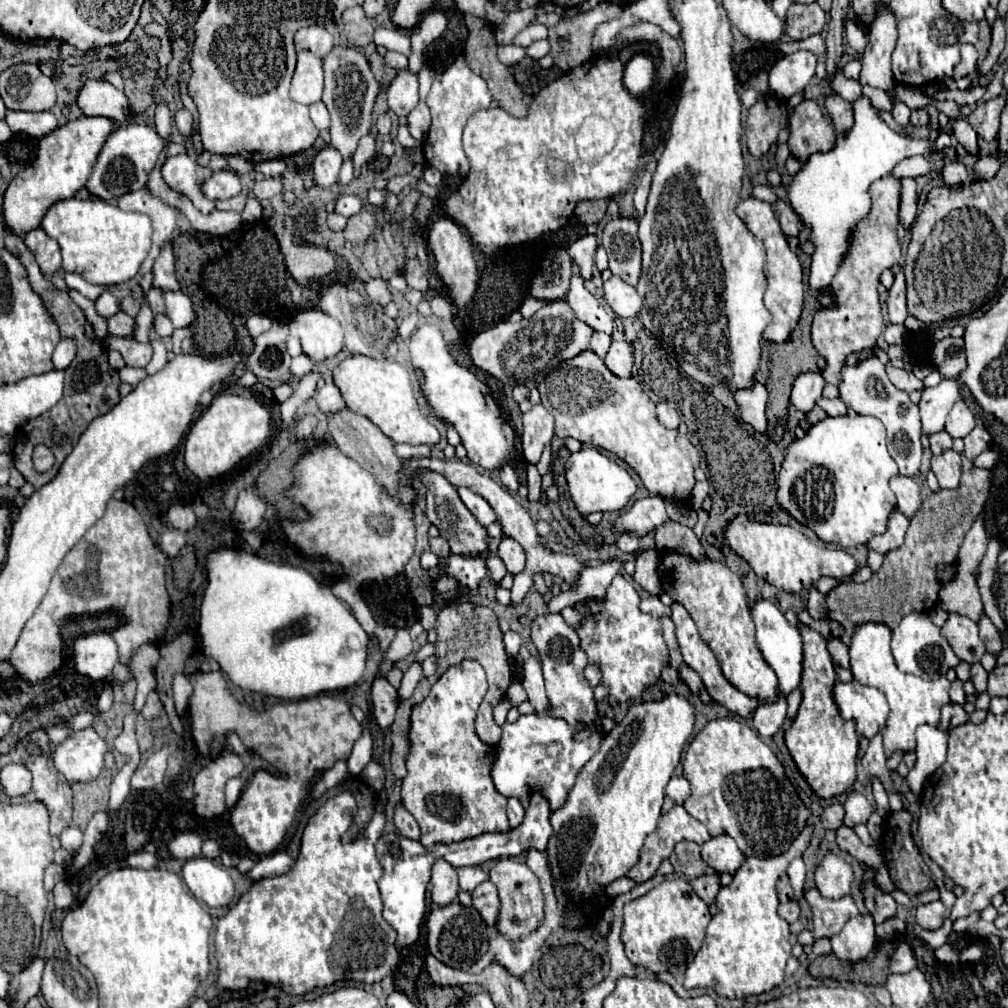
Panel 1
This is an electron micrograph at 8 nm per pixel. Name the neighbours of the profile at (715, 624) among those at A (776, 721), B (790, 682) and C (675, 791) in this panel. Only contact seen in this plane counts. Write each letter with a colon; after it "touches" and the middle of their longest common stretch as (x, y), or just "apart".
A: touches (773, 702)
B: touches (763, 655)
C: apart

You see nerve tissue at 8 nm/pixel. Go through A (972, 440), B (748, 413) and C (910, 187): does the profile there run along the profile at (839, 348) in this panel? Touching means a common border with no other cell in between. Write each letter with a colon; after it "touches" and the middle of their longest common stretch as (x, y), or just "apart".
A: apart
B: apart
C: touches (899, 209)

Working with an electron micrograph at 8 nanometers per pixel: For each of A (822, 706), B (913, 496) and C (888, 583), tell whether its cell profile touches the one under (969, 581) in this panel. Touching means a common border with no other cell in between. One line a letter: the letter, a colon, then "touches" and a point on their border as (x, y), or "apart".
A: apart
B: apart
C: touches (964, 536)

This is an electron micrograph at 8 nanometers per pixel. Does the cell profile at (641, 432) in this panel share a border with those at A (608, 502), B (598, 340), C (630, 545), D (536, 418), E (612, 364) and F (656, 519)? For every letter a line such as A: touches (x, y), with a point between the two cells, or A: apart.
A: touches (591, 445)
B: touches (596, 353)
C: apart
D: touches (551, 415)
E: touches (613, 373)
F: touches (659, 495)

